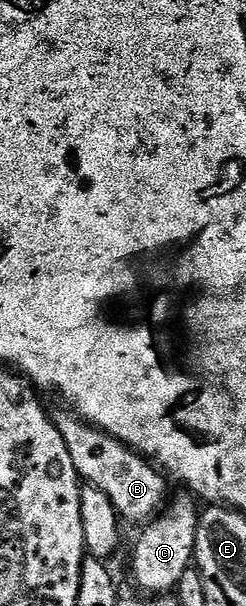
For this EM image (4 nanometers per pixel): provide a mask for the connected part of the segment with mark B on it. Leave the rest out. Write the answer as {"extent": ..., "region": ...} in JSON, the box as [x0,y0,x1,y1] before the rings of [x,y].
{"extent":[54,411,170,527],"region":[[[71,411],[63,412],[55,414],[54,420],[66,443],[66,451],[70,451],[70,459],[74,459],[81,482],[98,487],[98,491],[102,491],[110,503],[114,503],[121,522],[128,524],[129,521],[140,527],[159,517],[170,497],[165,474],[151,460],[133,452],[109,433],[95,429],[83,417]]]}

